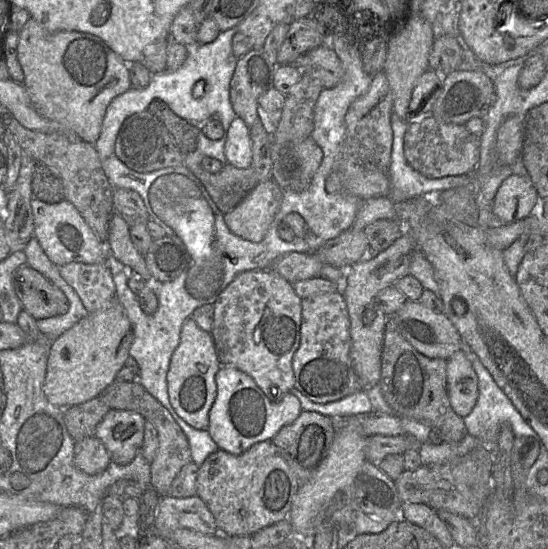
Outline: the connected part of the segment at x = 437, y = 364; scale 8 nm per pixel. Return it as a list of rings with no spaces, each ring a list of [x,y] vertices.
[[[388,316],[382,350],[379,380],[384,400],[392,413],[410,418],[440,432],[443,443],[460,442],[467,434],[463,418],[451,407],[447,392],[447,360],[429,358],[418,352],[400,333],[392,316]]]

